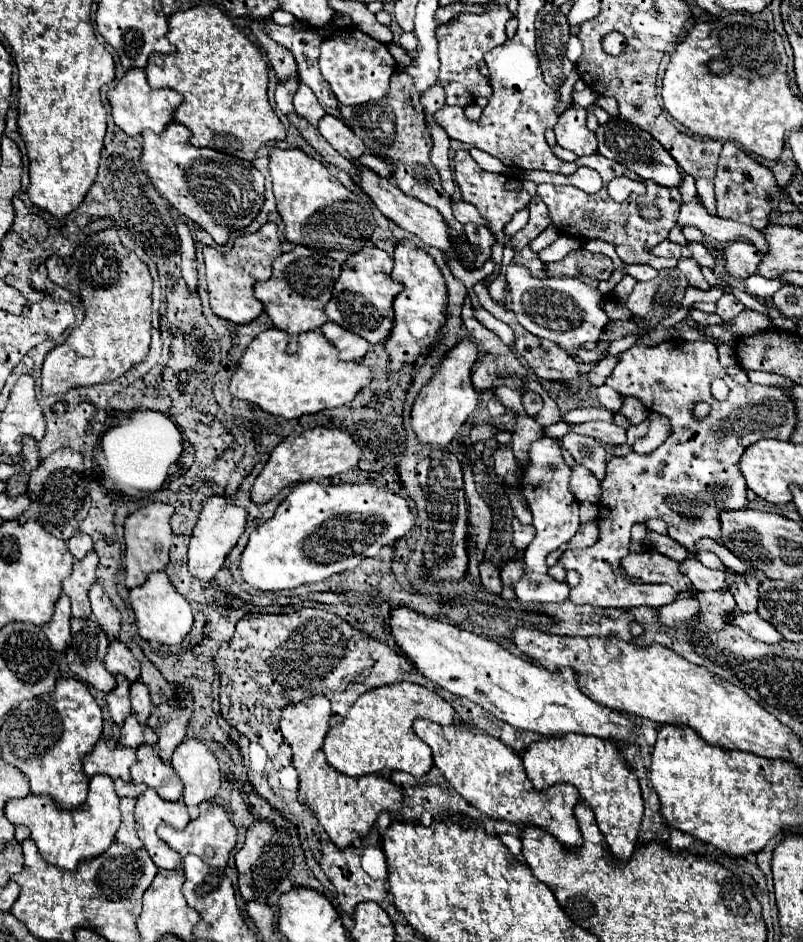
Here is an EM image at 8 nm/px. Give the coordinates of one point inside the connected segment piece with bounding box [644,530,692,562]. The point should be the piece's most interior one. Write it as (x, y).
(665, 544)

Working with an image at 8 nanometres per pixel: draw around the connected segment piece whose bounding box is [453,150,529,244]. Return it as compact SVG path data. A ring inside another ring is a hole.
M457 150L455 156L453 156L453 162L455 162L455 178L457 178L457 184L459 184L459 190L461 190L461 198L465 202L473 204L479 210L479 214L489 222L493 236L501 244L507 244L507 238L503 234L503 226L511 220L511 216L517 210L521 210L529 204L529 194L525 192L523 184L515 176L483 172L467 150Z

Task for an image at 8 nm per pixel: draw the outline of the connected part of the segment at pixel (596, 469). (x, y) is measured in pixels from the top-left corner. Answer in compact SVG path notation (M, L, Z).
M569 432L561 438L561 444L577 460L577 464L585 466L597 480L605 478L607 458L605 458L605 448L601 446L601 442Z

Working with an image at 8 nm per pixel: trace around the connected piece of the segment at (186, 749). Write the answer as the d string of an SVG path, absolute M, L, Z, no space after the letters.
M191 738L175 748L171 766L183 782L183 802L191 820L195 820L199 816L199 804L213 800L221 786L217 760L203 742Z

